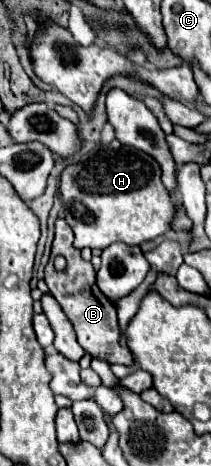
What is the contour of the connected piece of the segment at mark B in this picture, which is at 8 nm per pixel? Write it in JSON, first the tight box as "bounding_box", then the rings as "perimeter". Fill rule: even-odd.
{"bounding_box":[44,217,132,365],"perimeter":[[[58,217],[54,223],[54,243],[52,243],[52,255],[50,261],[44,269],[44,281],[50,289],[50,293],[58,299],[58,303],[62,305],[64,313],[68,315],[68,319],[72,321],[76,335],[78,335],[78,343],[82,345],[82,349],[86,353],[90,353],[92,357],[100,357],[106,363],[122,363],[122,365],[132,365],[132,353],[128,347],[120,347],[118,339],[120,339],[120,329],[118,329],[118,321],[116,321],[116,305],[98,289],[96,285],[96,269],[90,261],[84,261],[80,257],[80,249],[76,249],[72,245],[72,227]],[[56,255],[64,255],[68,261],[66,271],[58,273],[54,269],[54,257]]]}

